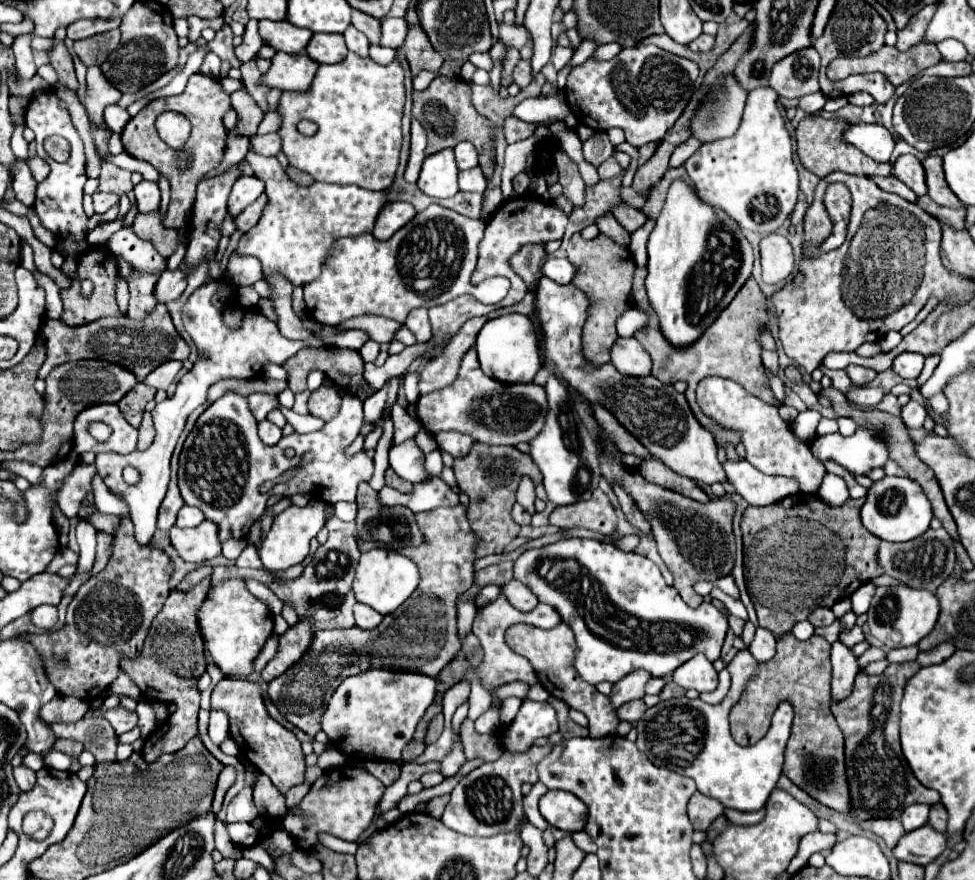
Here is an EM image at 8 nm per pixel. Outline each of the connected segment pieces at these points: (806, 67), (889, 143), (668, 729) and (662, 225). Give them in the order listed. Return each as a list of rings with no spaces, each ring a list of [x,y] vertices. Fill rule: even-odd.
[[[814,47],[796,51],[778,63],[774,63],[770,73],[770,87],[782,97],[804,97],[808,93],[820,91],[818,87],[820,55]]]
[[[854,123],[844,133],[844,139],[878,163],[888,163],[890,155],[894,151],[894,145],[896,145],[890,131],[878,123],[874,123],[874,125]]]
[[[742,649],[726,665],[732,677],[732,687],[720,705],[702,705],[688,697],[676,697],[670,701],[660,701],[658,705],[646,709],[644,717],[636,723],[638,739],[636,747],[658,767],[666,767],[680,775],[692,777],[700,793],[718,799],[724,807],[736,811],[758,811],[764,807],[766,799],[774,791],[784,763],[784,749],[790,737],[790,725],[794,719],[794,707],[782,701],[772,715],[772,725],[768,733],[756,743],[742,747],[730,735],[728,711],[738,703],[738,695],[756,677],[760,663],[756,657]]]
[[[674,181],[670,185],[666,205],[660,217],[656,219],[656,227],[648,239],[648,267],[646,267],[648,269],[646,291],[650,307],[658,315],[664,339],[676,349],[688,347],[696,339],[700,339],[706,327],[716,321],[718,313],[722,313],[728,307],[728,303],[752,275],[752,261],[754,261],[752,247],[740,233],[738,223],[732,221],[724,211],[714,209],[704,201],[700,201],[684,181]]]

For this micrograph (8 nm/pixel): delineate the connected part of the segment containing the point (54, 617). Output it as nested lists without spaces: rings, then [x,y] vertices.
[[[40,605],[32,611],[32,623],[40,629],[52,629],[58,621],[58,609],[56,607],[48,607],[48,605]]]

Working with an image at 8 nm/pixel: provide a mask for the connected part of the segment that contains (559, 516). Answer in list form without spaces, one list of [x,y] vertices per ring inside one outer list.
[[[596,489],[592,493],[592,499],[576,503],[576,505],[566,505],[566,507],[556,507],[550,515],[550,523],[562,529],[590,529],[600,535],[612,535],[618,525],[616,511],[606,497],[604,491]]]

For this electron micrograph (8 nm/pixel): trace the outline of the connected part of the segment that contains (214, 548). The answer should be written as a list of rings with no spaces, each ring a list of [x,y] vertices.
[[[204,521],[192,529],[172,527],[170,541],[184,561],[204,563],[204,561],[214,559],[216,555],[221,554],[222,547],[216,537],[216,529],[218,527],[210,521]]]

